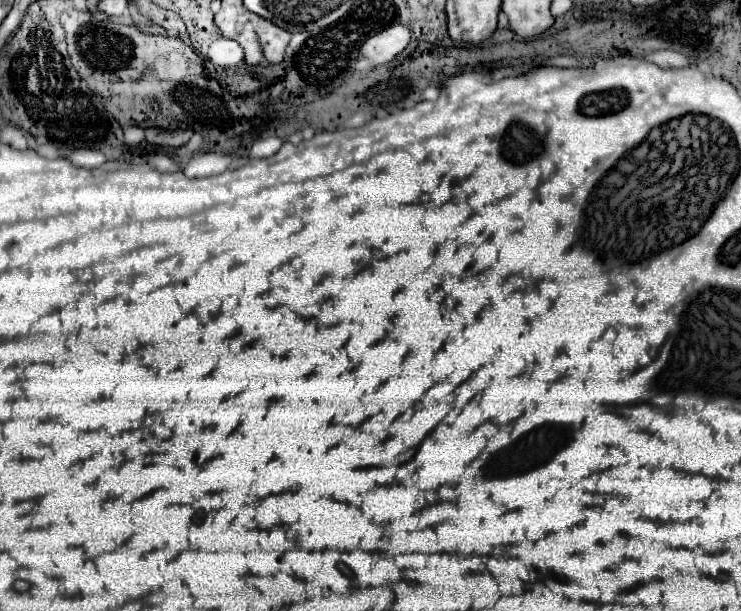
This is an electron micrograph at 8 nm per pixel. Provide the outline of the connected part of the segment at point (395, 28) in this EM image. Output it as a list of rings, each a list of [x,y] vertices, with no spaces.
[[[393,24],[379,34],[371,36],[363,46],[361,54],[367,56],[375,66],[391,62],[399,52],[407,48],[411,42],[411,26],[409,24]]]

